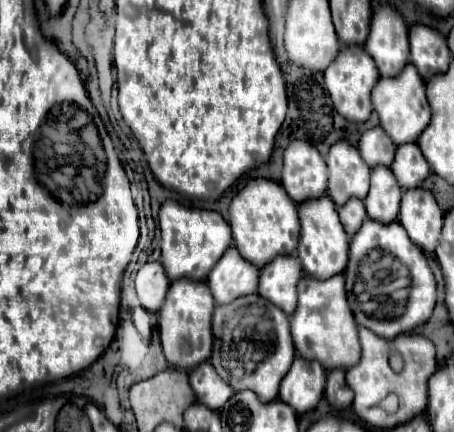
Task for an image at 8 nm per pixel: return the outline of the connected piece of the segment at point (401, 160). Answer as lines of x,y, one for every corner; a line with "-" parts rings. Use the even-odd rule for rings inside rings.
415,142
401,144
395,154
395,162
391,166
401,188
421,186
421,182
429,176
429,164
425,162
419,146

